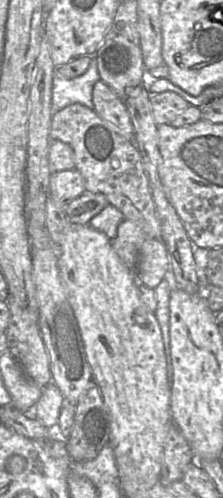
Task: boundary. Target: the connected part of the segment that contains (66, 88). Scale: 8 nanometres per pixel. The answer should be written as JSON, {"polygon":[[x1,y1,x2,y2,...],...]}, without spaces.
{"polygon":[[92,59,87,71,73,79,54,76,52,86,52,112,57,112,70,104,81,104,93,109,92,92,100,80,96,61]]}

